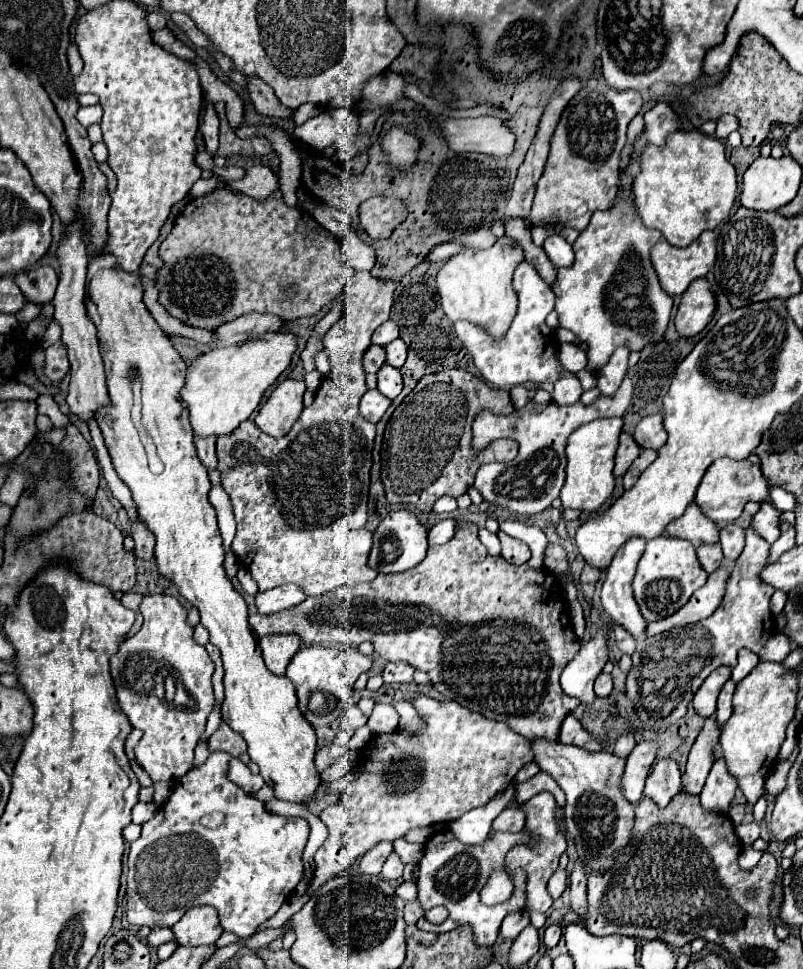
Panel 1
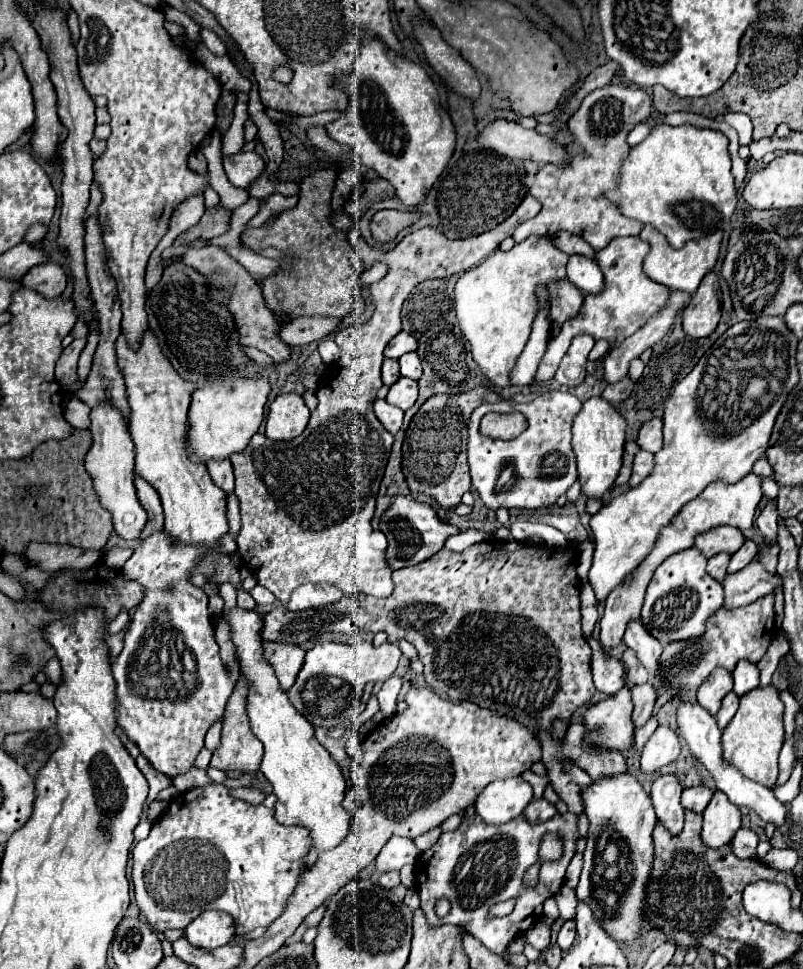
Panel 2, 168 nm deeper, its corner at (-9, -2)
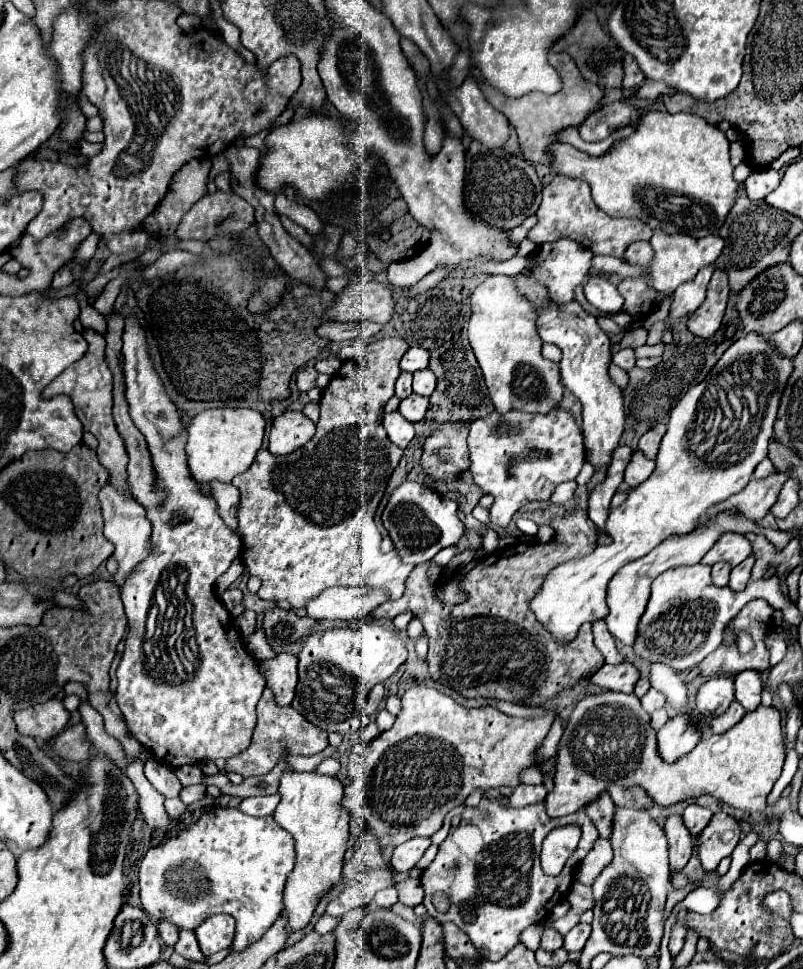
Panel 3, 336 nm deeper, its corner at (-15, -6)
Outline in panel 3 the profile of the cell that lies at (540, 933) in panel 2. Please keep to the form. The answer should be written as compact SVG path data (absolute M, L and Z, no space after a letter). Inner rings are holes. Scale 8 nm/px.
M550 919L542 923L542 937L540 937L540 947L544 951L556 951L562 947L562 935L556 933L556 929L550 927Z

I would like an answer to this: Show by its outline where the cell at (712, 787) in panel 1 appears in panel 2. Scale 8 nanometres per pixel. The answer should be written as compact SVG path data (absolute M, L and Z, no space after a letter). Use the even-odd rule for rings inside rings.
M714 791L712 801L704 809L702 841L712 849L730 843L734 833L740 829L740 817L740 809L730 803L730 799L722 791Z

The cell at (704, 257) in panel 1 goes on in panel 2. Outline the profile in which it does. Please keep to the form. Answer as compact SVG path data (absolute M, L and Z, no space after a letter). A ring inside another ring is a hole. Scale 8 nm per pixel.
M645 224L642 227L640 237L652 245L648 257L644 259L644 271L646 271L646 275L652 277L658 283L670 287L670 289L678 289L678 291L684 291L684 293L694 293L698 289L702 277L706 273L710 273L714 269L716 261L718 261L722 231L712 233L708 237L702 237L702 239L688 241L682 249L672 249L670 243L666 241L666 237L662 237L662 233L658 233L650 224Z

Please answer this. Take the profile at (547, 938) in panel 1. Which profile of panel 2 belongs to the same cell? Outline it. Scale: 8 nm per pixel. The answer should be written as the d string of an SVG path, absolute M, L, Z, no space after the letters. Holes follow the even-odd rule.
M564 921L562 929L558 931L556 943L558 943L558 947L560 947L562 951L566 951L566 949L570 949L570 945L574 943L574 937L576 937L576 925L574 925L574 921Z

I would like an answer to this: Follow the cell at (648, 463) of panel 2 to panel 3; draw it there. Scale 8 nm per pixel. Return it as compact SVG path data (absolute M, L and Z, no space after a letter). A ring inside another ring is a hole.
M638 449L632 453L630 457L630 463L626 465L626 473L624 473L624 481L630 485L630 487L636 487L640 485L642 481L646 481L654 471L654 461L644 457L644 453L640 453Z

